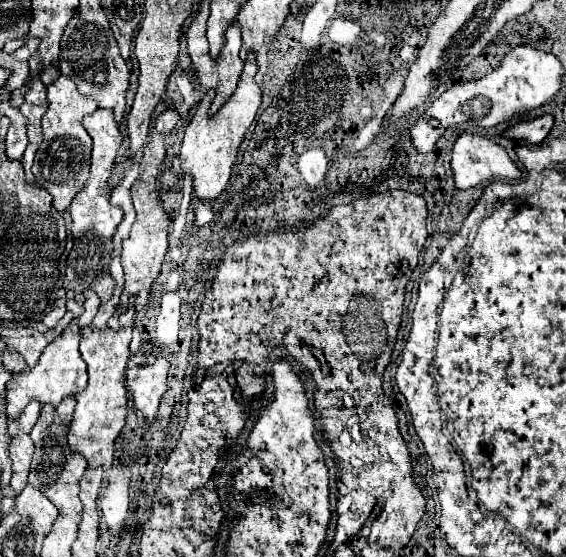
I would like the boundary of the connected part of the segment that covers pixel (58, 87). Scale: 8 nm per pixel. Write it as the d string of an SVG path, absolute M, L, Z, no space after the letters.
M61 76L51 86L47 86L49 108L43 114L43 142L35 154L33 174L51 196L53 208L65 212L71 204L71 198L85 186L89 178L89 158L91 158L91 136L83 128L83 118L97 110L97 104L91 98L83 98L77 92L77 86L71 78Z

